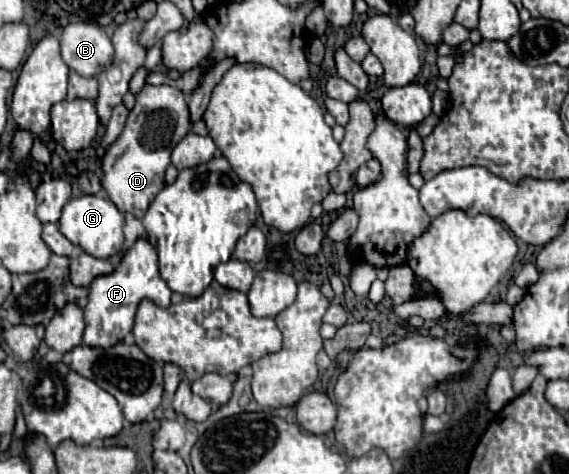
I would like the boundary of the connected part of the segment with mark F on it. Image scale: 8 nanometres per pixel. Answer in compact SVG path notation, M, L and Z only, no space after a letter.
M137 238L135 244L121 258L119 266L111 274L97 276L89 286L83 342L87 346L113 346L113 342L121 342L123 336L131 332L135 310L143 298L151 298L157 306L165 308L171 304L171 294L173 292L159 274L157 250L151 246L147 238Z

